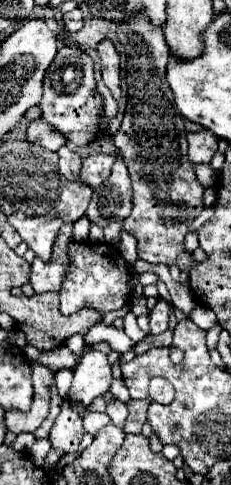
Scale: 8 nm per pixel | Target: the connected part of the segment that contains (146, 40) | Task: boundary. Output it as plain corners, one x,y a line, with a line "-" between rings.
121,19
109,29
107,37
121,57
121,77
127,87
127,109
115,133
115,145
125,157
133,183
133,211
123,219
123,229
137,239
139,259
149,263
175,263
181,271
187,271
193,263
191,251
185,249
187,229
181,223
173,223
165,207
169,203
203,207
203,187
195,177
193,163
189,163
183,115
177,111
165,79
165,65
171,51
163,27
149,27
145,19

